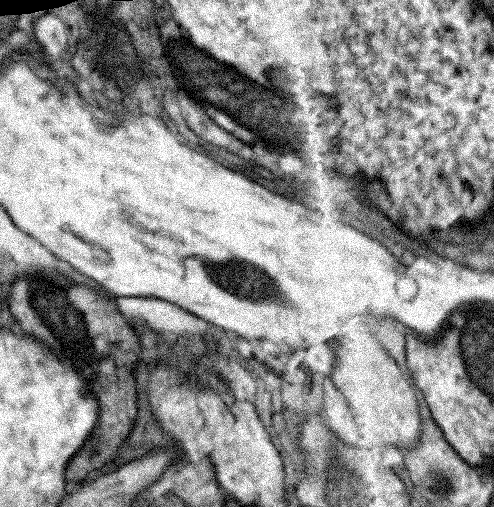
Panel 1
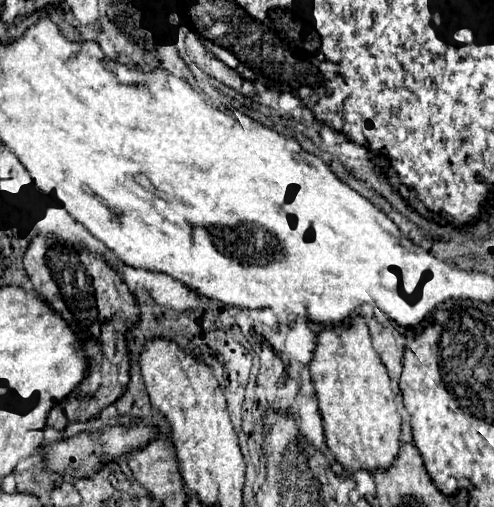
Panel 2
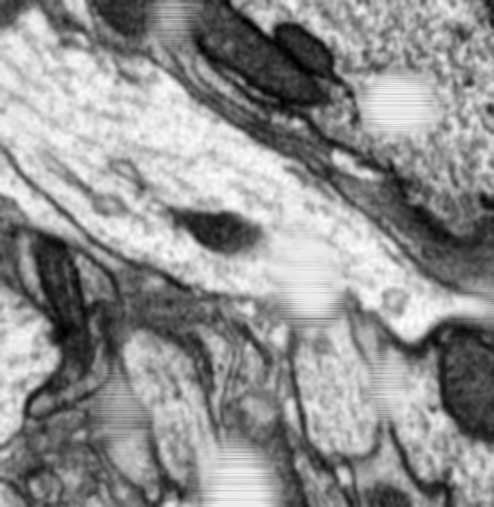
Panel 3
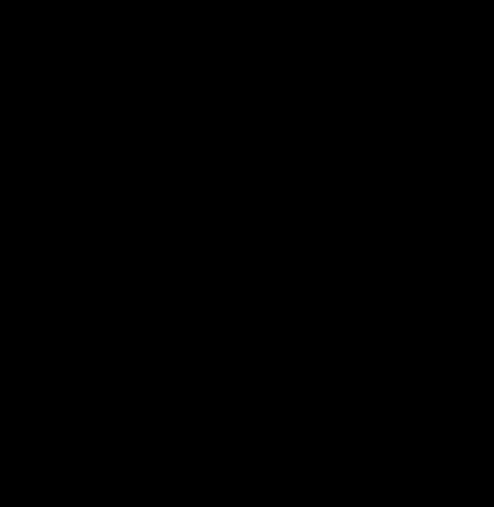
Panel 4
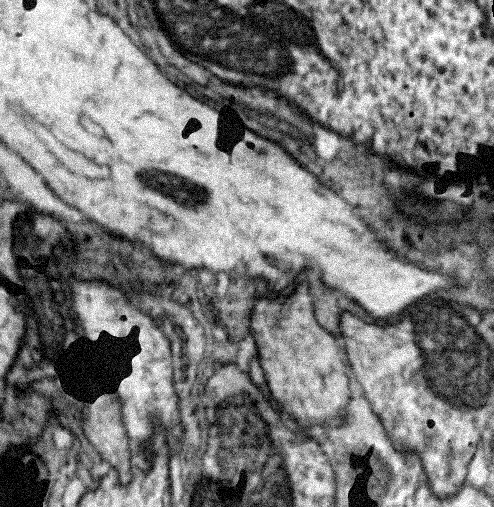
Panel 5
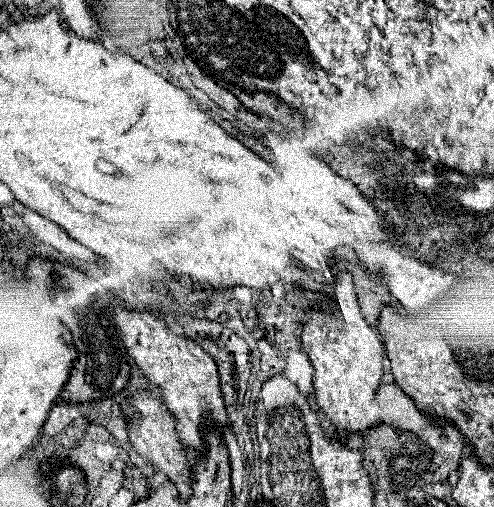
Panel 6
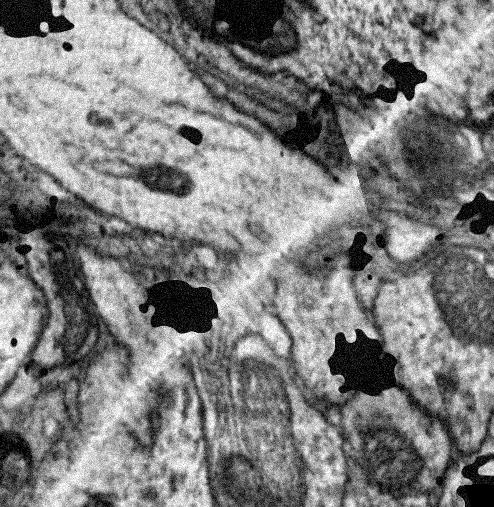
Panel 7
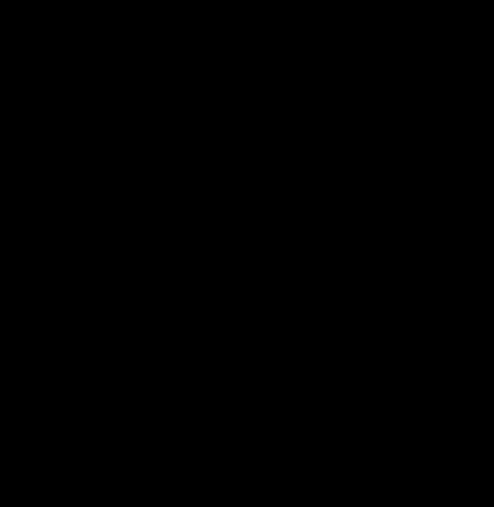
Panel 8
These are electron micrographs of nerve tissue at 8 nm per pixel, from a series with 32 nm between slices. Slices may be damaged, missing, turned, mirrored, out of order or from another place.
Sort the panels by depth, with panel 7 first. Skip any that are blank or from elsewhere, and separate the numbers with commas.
7, 6, 5, 3, 2, 1

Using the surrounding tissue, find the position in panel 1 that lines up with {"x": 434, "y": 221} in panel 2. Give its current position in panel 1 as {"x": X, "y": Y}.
{"x": 423, "y": 237}

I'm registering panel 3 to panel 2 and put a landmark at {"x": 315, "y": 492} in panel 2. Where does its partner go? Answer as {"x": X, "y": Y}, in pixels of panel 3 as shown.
{"x": 294, "y": 487}

